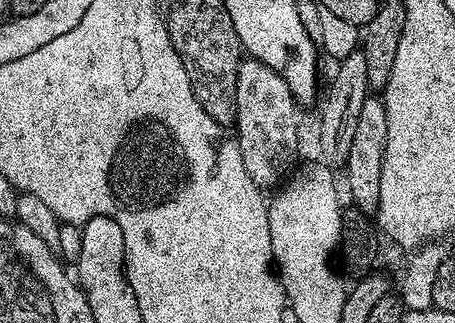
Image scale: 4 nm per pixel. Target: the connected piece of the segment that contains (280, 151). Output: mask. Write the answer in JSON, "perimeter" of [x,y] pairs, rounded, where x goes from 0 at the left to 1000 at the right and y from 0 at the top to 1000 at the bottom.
{"perimeter":[[[543,176],[527,186],[521,220],[516,433],[547,554],[574,585],[589,585],[600,570],[607,576],[637,526],[635,511],[657,443],[648,328],[653,313],[613,229],[563,183]]]}

